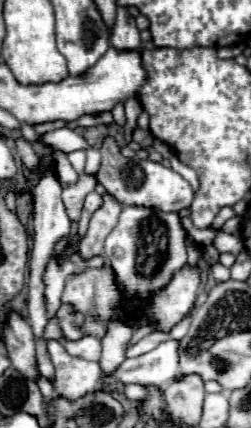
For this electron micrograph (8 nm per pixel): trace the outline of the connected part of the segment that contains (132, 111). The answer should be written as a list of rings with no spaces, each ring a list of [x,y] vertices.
[[[134,97],[134,99],[128,99],[128,101],[126,101],[126,117],[128,117],[128,123],[126,123],[126,127],[124,127],[128,141],[130,141],[130,137],[132,137],[132,131],[136,129],[136,119],[138,119],[140,113],[142,113],[140,101],[138,101],[136,97]]]

